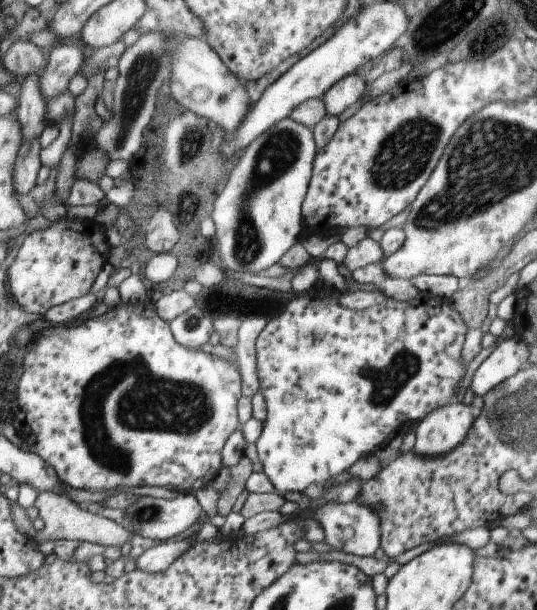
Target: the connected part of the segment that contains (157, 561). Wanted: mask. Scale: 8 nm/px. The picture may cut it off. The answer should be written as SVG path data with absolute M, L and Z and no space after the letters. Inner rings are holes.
M170 540L143 552L135 561L137 568L149 573L166 570L184 551L192 545L192 541Z

